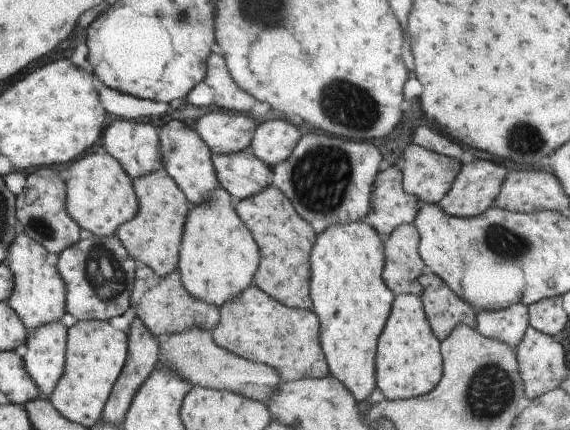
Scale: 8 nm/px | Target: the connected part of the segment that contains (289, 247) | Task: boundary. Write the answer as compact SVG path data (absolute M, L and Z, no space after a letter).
M272 184L242 199L236 206L236 212L259 247L259 267L252 283L287 307L311 310L309 253L315 243L315 230L295 211L283 192Z

